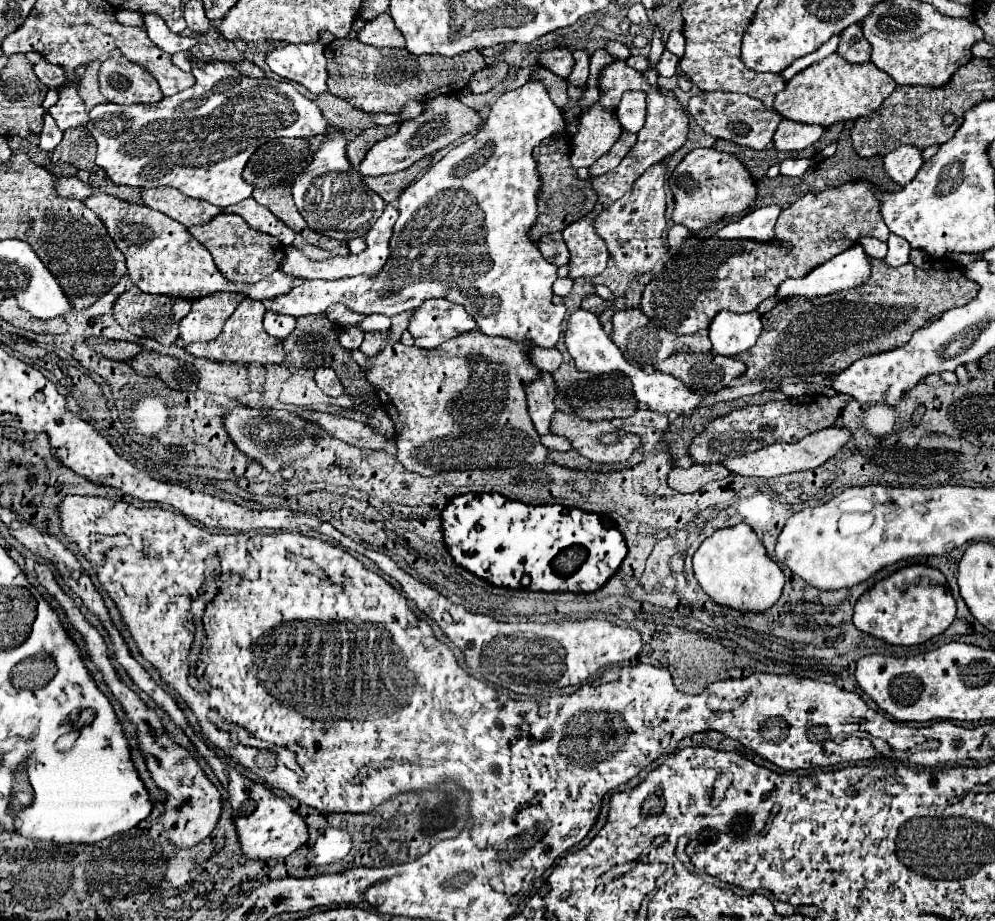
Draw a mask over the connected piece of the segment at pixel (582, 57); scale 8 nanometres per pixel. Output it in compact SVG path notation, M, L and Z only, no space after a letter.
M575 50L575 52L573 52L573 58L575 58L575 65L567 81L576 86L584 86L587 84L590 75L589 58L591 58L591 56L589 56L587 50Z

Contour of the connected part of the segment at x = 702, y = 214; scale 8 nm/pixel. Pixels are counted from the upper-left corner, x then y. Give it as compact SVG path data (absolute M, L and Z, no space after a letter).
M695 148L691 150L669 178L669 186L675 198L675 208L671 220L683 224L693 232L699 232L721 218L741 214L747 210L757 194L755 182L751 180L747 168L733 156L717 152L715 148Z

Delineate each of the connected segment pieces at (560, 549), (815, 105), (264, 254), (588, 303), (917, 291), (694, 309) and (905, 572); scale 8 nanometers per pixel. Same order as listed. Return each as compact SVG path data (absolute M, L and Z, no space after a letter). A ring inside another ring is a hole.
M463 494L453 498L443 514L443 534L445 546L453 560L465 570L477 574L479 578L493 582L493 586L521 588L521 578L525 574L533 580L533 590L543 592L595 592L599 590L621 566L627 556L625 538L617 524L609 516L599 516L581 508L567 506L529 506L521 502L507 500L501 494ZM565 554L565 570L557 570L557 558Z
M835 52L789 80L785 90L775 98L775 110L793 122L831 126L835 122L855 120L877 110L881 102L895 90L895 86L897 84L871 62L851 64Z
M219 214L209 224L199 224L191 228L191 236L199 240L213 256L219 272L231 282L257 282L277 270L285 250L277 238L253 230L247 222L235 214Z
M589 294L589 296L585 296L583 298L583 302L581 302L581 308L585 308L585 310L591 310L593 314L601 314L603 312L603 308L605 308L605 304L603 304L603 298L599 298L597 294Z
M927 258L923 266L913 266L911 262L891 268L885 260L871 262L871 280L855 290L843 290L837 294L827 294L821 298L785 298L779 304L761 316L763 332L757 338L755 346L747 352L737 354L741 362L747 364L743 376L751 380L773 380L773 378L793 378L805 374L837 374L847 370L855 360L879 354L885 350L895 350L909 342L915 330L927 326L927 322L949 308L965 306L979 292L977 282L965 278L963 270L951 268L941 258Z
M849 182L841 188L829 188L823 192L807 192L801 200L791 204L787 210L781 212L777 220L777 238L783 242L783 246L759 246L757 242L737 242L737 240L721 240L721 238L707 238L699 244L685 244L685 248L679 248L679 252L669 258L665 264L665 270L655 274L655 278L645 286L640 308L653 320L657 326L665 330L673 330L677 334L695 334L697 330L703 330L713 320L713 314L721 310L731 312L749 312L759 306L769 296L775 296L777 286L791 278L805 276L807 270L813 270L815 266L827 262L835 254L847 250L857 242L859 236L875 236L881 242L887 242L889 228L883 222L883 216L879 212L879 202L873 196L873 186L869 182Z
M913 564L897 570L895 574L877 582L865 592L857 604L853 622L855 626L889 644L915 646L945 632L955 618L955 600L951 596L945 576L931 566Z

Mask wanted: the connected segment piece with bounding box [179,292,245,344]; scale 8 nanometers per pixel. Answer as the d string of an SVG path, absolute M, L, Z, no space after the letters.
M217 292L193 302L191 312L179 322L179 336L185 344L215 340L245 294Z

